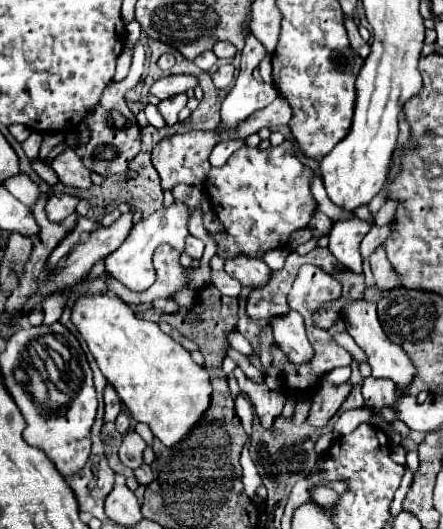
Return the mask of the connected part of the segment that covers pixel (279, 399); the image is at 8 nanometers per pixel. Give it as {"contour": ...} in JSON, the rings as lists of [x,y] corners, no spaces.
{"contour":[[[241,380],[241,390],[249,396],[255,412],[265,428],[273,426],[273,420],[281,414],[285,404],[283,390],[269,390],[265,384],[253,384],[251,380]]]}

